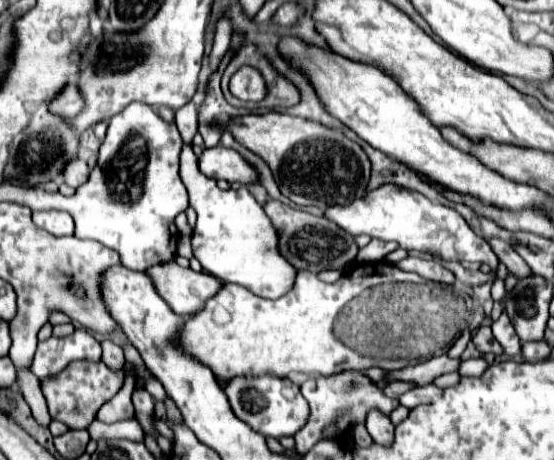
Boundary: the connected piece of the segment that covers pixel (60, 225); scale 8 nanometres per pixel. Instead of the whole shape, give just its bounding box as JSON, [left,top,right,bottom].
[32,212,74,236]

